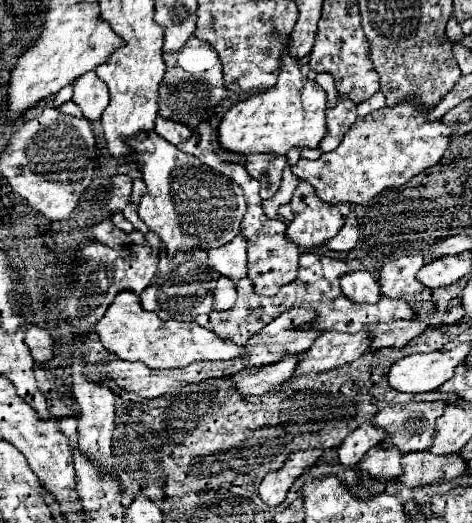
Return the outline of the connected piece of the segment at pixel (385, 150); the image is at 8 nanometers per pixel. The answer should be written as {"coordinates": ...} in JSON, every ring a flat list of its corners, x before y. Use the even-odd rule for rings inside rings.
{"coordinates":[[400,103,400,105,394,105,394,107,382,107,378,111,368,113,366,117,358,117,356,123,346,131,338,149,324,153,316,161,300,159,292,167,292,173,300,181,308,181,314,187,316,195,330,205,342,205,342,203,366,205,376,195,380,195,382,191,400,187,412,175,434,167,440,161,440,157,444,155,444,151,450,143,452,129,454,129,454,125,444,125,442,121,432,121,432,123,426,121,426,111,420,111,416,107,416,103]]}

